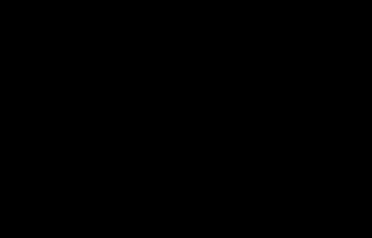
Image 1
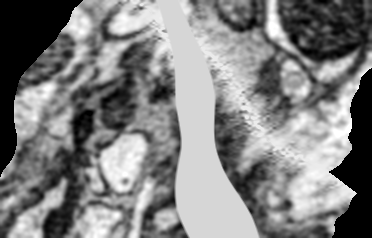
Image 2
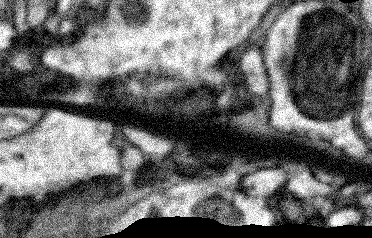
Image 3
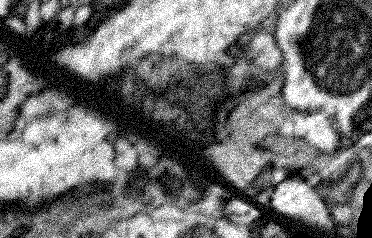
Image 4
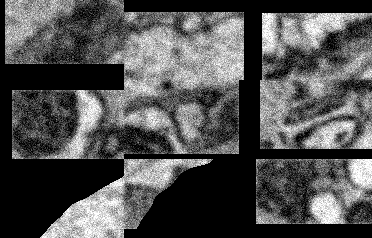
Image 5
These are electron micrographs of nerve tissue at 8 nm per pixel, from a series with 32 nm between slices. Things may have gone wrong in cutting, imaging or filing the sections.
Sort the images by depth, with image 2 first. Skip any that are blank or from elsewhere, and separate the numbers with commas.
2, 5, 4, 3

